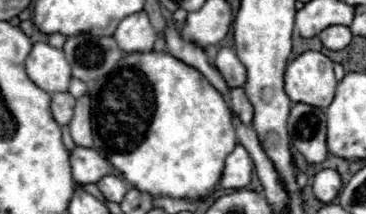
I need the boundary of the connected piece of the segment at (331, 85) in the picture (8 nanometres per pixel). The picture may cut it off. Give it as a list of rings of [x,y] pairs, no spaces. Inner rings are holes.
[[[305,51],[297,59],[293,59],[285,69],[285,93],[293,103],[305,103],[315,107],[329,107],[335,95],[337,79],[333,75],[333,61],[317,51]]]

